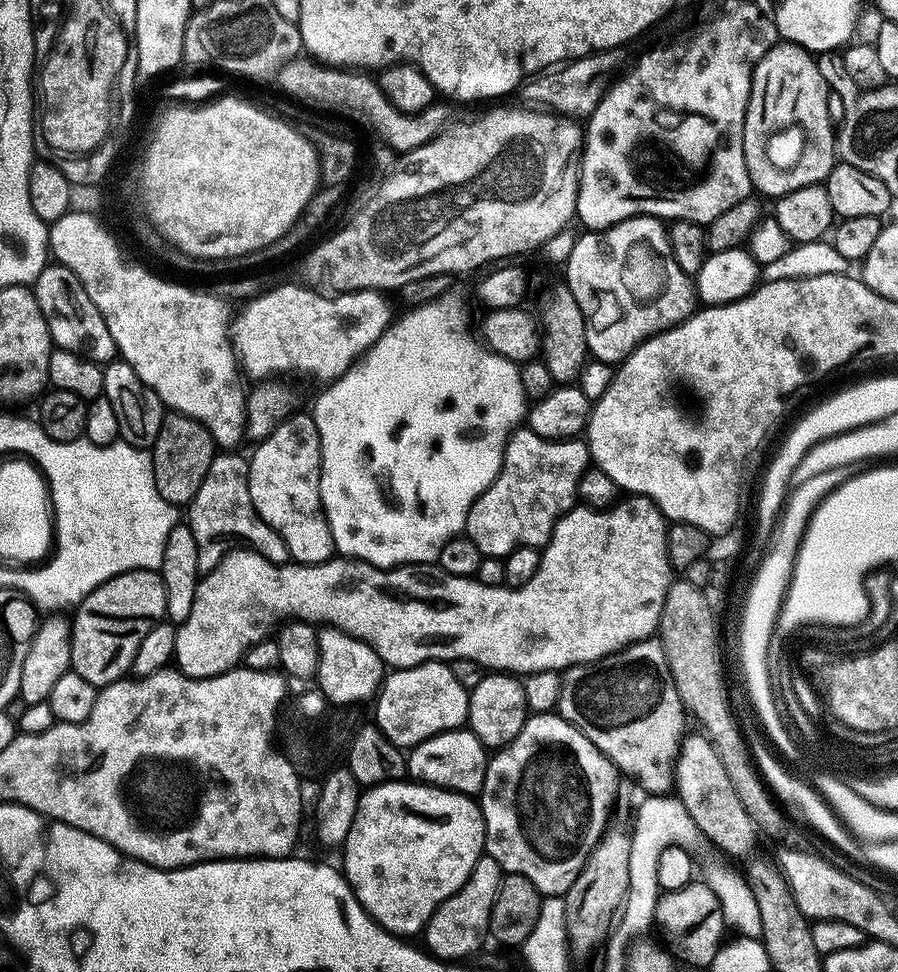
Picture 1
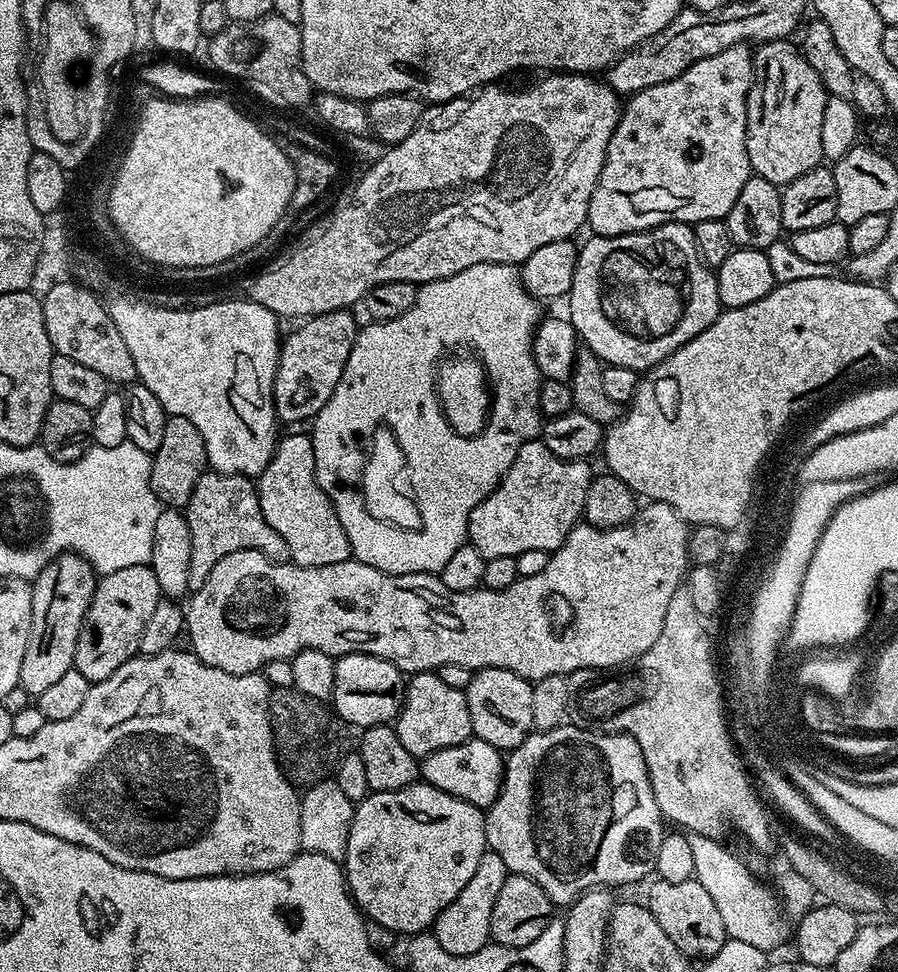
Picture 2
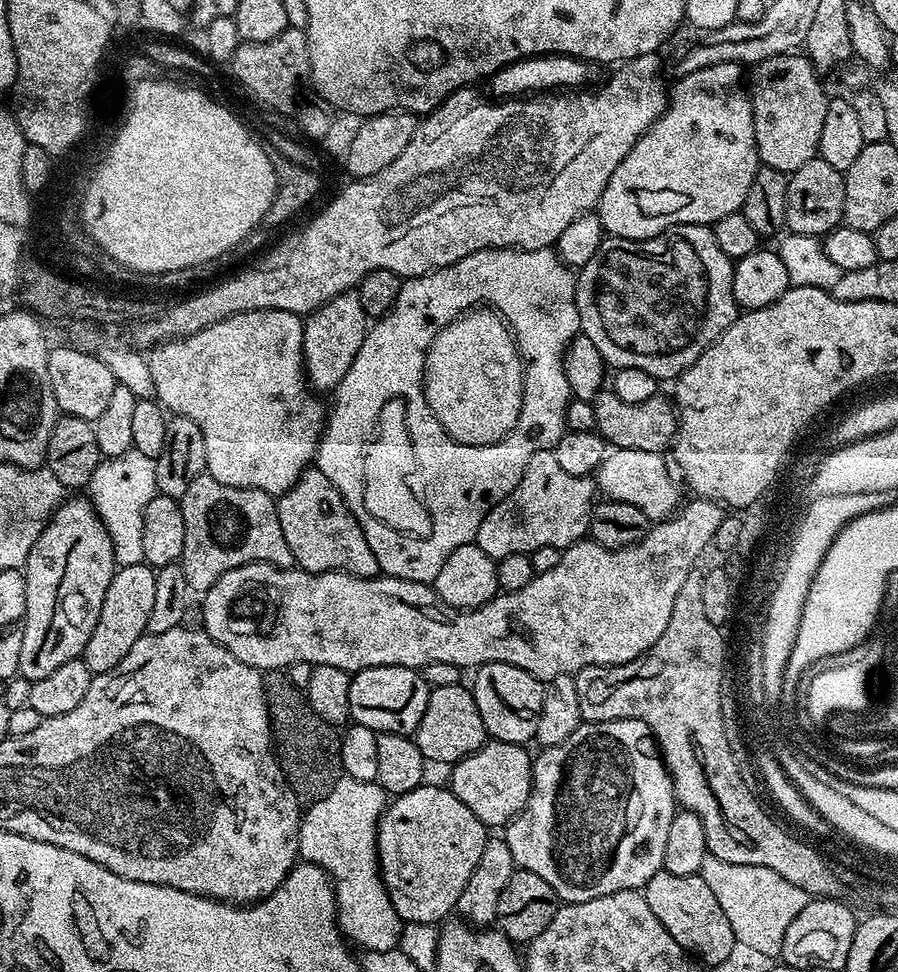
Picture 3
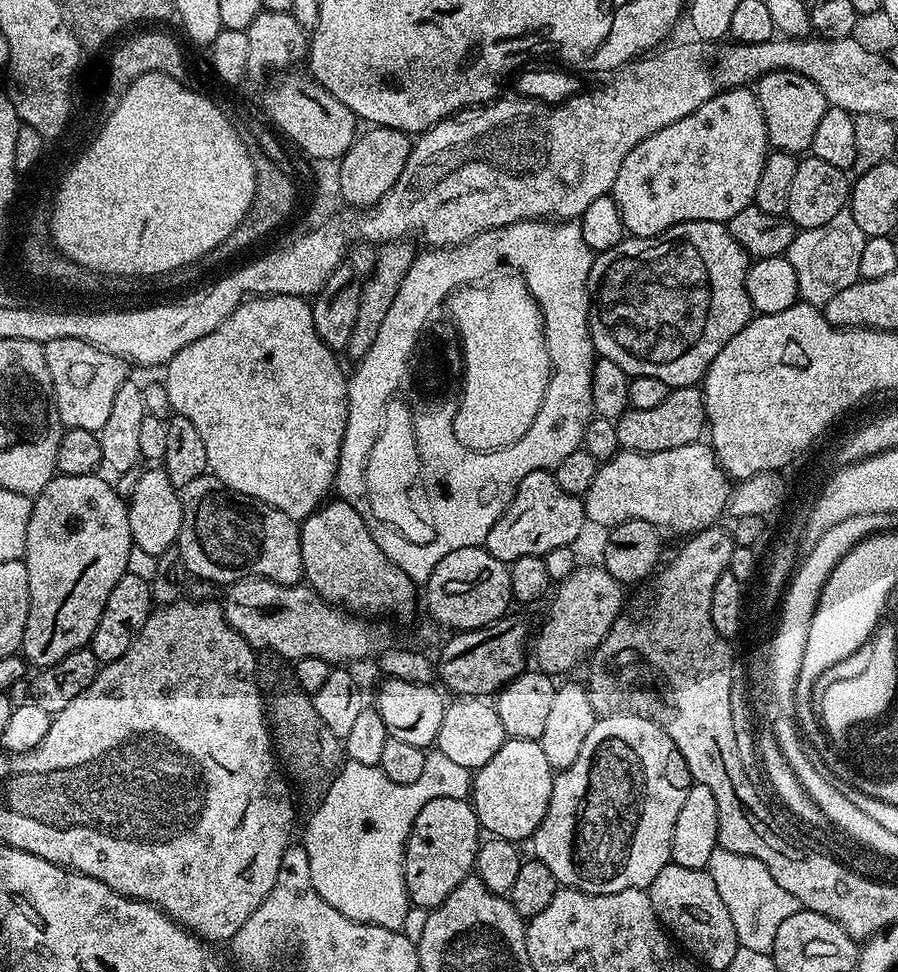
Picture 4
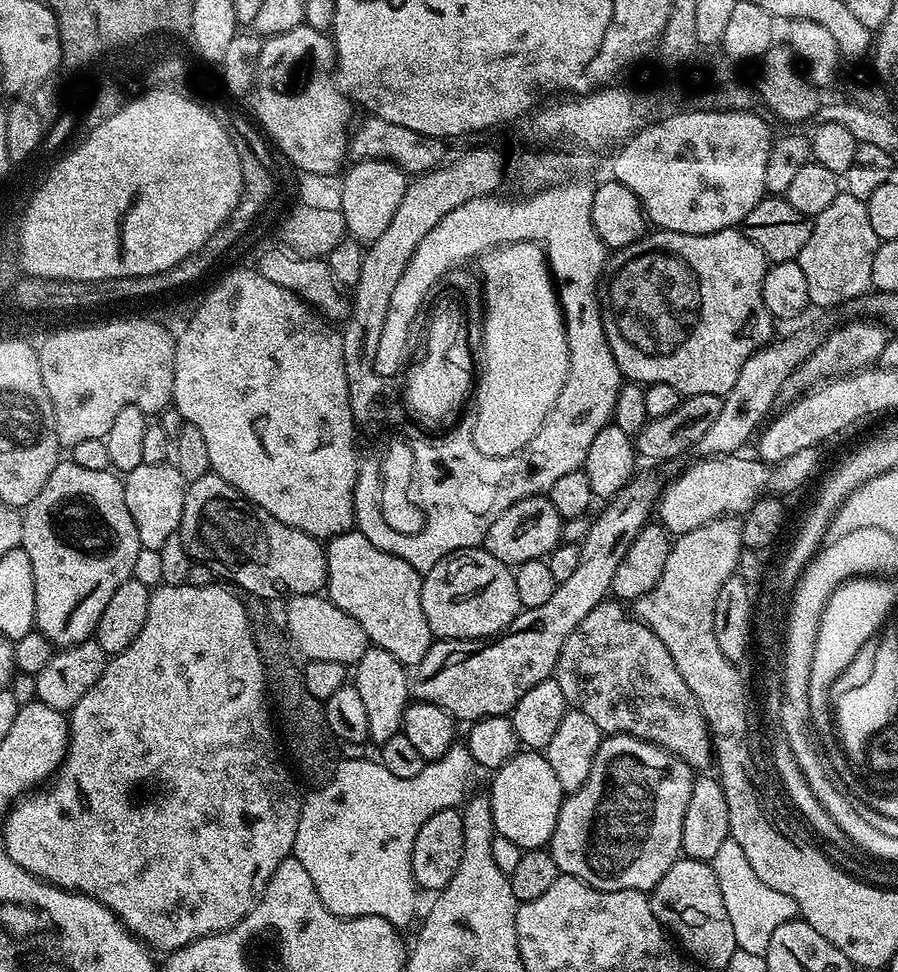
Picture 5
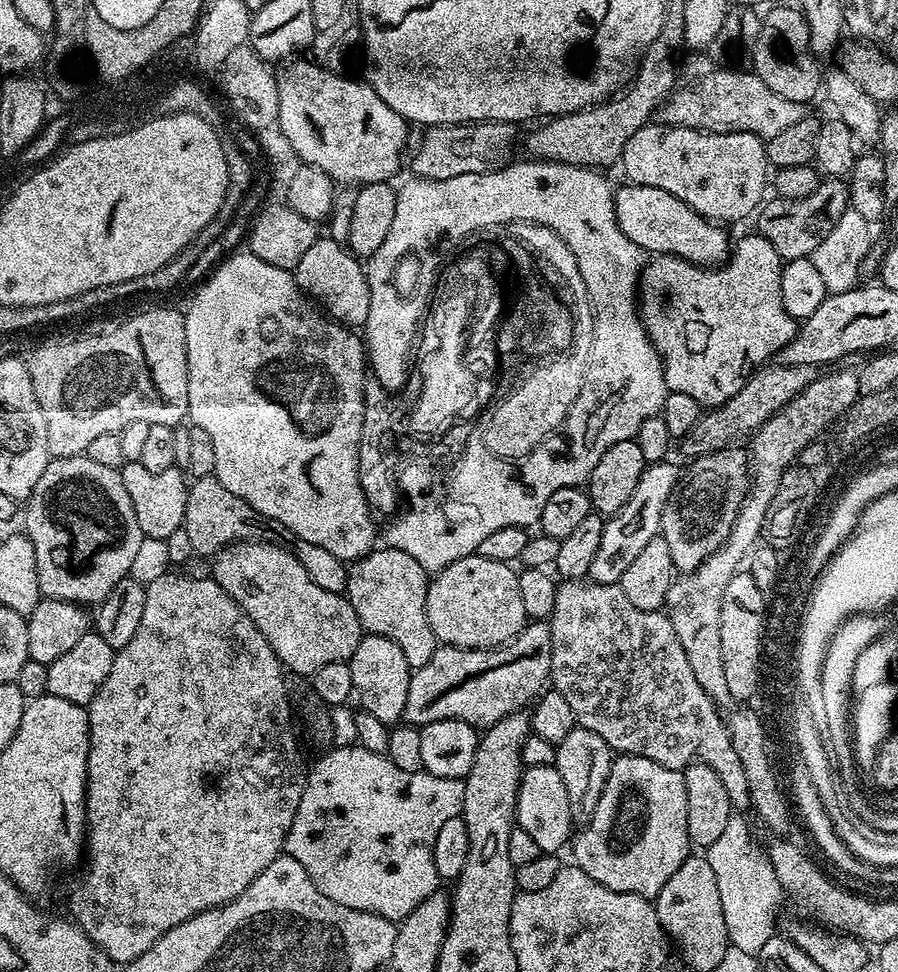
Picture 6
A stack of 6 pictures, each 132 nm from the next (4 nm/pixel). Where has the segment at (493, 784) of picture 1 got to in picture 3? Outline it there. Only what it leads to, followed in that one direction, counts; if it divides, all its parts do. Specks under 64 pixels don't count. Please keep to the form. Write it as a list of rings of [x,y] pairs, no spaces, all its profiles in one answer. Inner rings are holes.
[[[607,720],[597,724],[581,723],[570,740],[571,742],[545,747],[540,752],[541,756],[535,757],[532,765],[532,797],[528,799],[528,807],[516,816],[511,824],[507,825],[505,832],[508,833],[503,833],[502,839],[510,846],[510,852],[517,869],[533,872],[538,874],[538,878],[550,882],[550,886],[556,891],[556,895],[561,901],[577,904],[599,896],[609,896],[627,888],[643,889],[644,883],[650,878],[654,878],[654,874],[663,869],[666,837],[670,835],[670,822],[674,822],[678,811],[676,791],[672,785],[672,774],[668,771],[656,738],[653,736],[650,726],[646,726],[646,722],[641,720]]]

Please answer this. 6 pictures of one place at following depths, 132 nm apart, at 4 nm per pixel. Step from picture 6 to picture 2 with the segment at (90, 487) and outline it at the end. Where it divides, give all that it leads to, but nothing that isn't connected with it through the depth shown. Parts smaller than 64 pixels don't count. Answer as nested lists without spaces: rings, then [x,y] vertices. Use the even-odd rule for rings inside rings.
[[[65,551],[55,560],[45,563],[32,584],[32,625],[26,654],[22,658],[19,687],[25,688],[29,697],[42,694],[66,670],[74,667],[72,659],[78,634],[84,625],[84,616],[96,589],[97,573],[91,564],[74,552]]]

